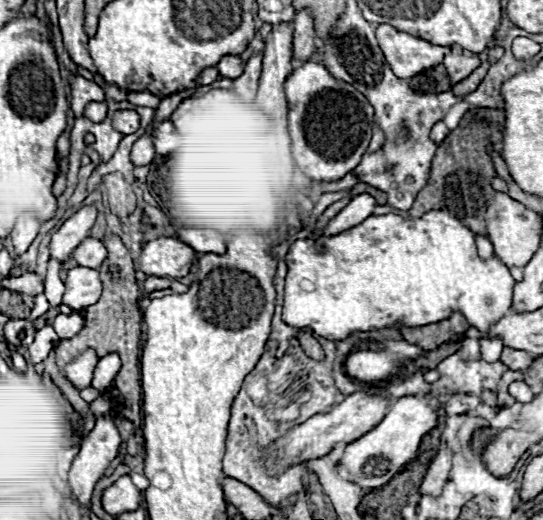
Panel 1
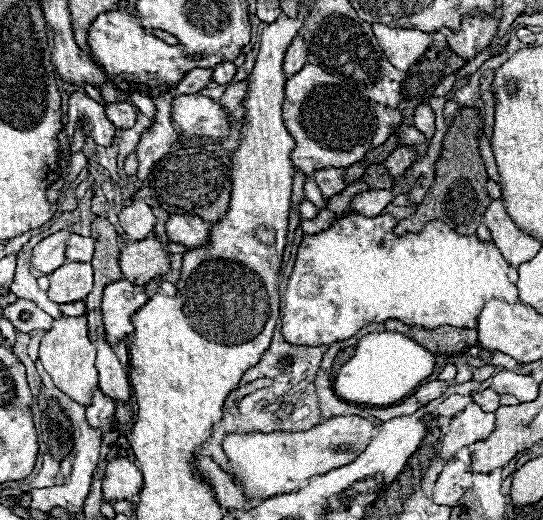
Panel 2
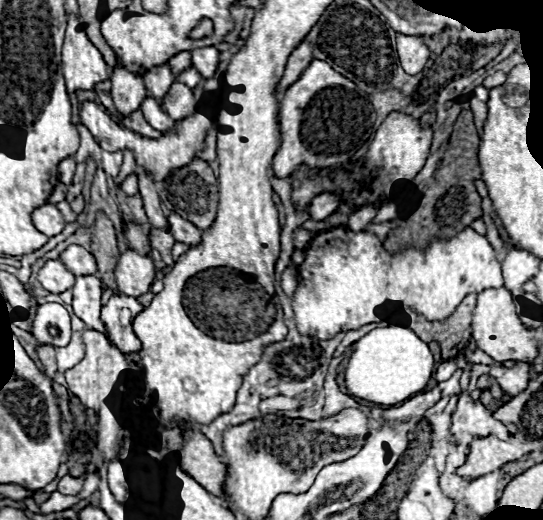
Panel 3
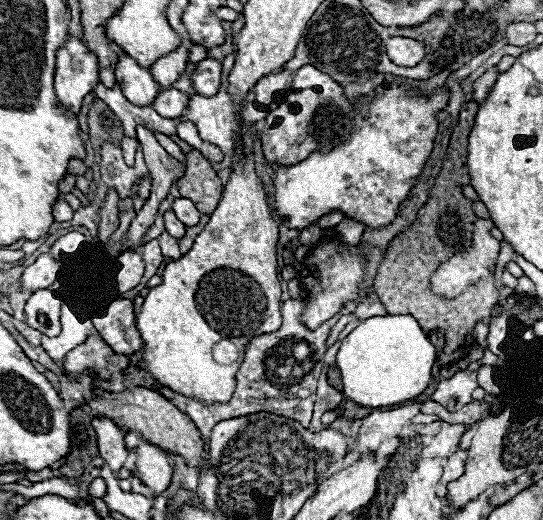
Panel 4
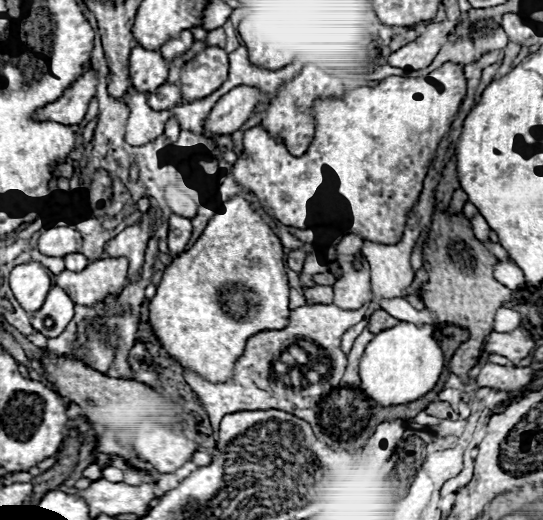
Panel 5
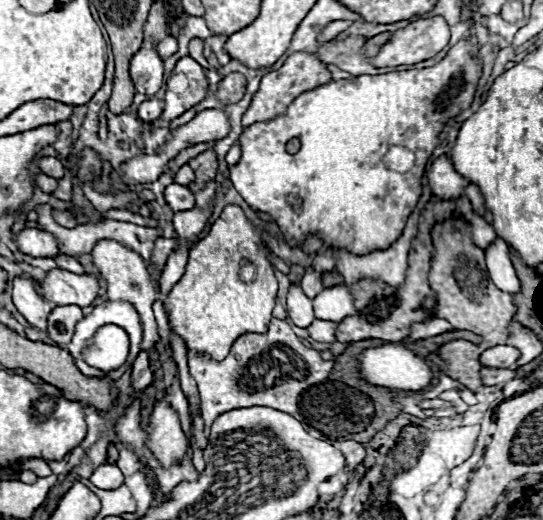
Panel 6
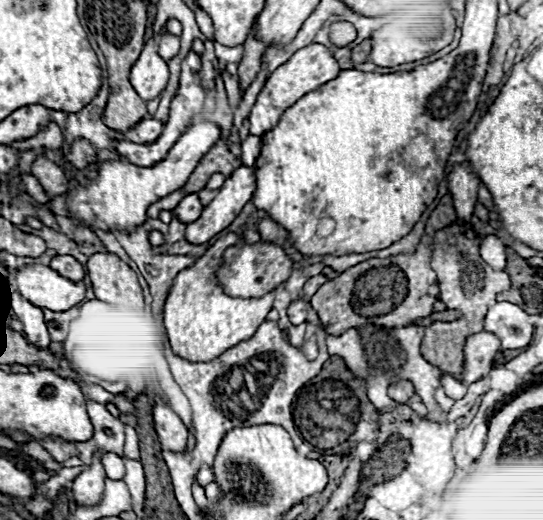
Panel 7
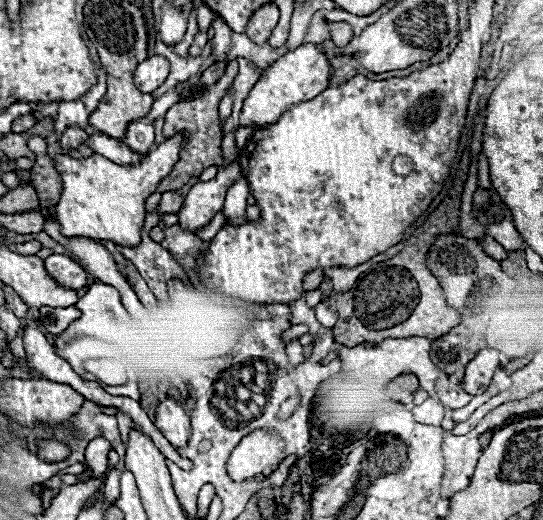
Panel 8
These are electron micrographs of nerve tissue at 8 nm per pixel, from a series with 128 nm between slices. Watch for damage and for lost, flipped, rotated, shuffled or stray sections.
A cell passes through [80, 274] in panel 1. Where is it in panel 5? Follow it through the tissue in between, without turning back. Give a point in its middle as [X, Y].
[74, 262]

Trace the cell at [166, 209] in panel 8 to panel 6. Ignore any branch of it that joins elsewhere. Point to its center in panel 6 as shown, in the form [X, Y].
[179, 197]

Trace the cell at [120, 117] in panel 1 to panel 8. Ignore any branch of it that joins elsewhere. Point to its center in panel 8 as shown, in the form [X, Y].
[149, 76]

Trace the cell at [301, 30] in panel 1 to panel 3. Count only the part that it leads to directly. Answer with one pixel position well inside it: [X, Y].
[302, 56]

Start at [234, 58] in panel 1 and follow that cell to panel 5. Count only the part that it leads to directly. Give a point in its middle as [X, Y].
[205, 73]

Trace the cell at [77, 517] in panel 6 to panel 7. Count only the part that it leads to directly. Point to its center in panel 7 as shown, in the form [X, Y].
[88, 487]

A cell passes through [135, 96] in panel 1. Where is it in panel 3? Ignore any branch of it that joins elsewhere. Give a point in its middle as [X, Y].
[154, 115]

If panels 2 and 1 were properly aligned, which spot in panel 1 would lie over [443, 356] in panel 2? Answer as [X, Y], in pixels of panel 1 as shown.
[447, 350]

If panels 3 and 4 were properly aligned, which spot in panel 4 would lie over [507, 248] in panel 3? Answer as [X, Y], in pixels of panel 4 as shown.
[511, 252]

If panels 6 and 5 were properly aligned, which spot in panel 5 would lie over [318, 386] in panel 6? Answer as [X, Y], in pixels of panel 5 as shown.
[332, 388]

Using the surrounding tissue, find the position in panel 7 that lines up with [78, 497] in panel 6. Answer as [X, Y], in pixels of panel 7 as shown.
[85, 492]

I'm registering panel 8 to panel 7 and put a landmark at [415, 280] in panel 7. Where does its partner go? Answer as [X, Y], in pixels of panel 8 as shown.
[421, 287]

